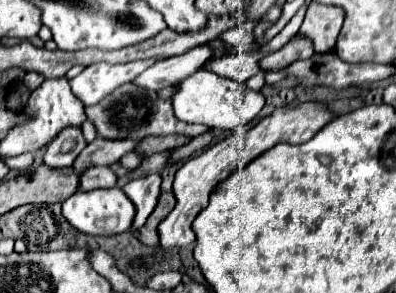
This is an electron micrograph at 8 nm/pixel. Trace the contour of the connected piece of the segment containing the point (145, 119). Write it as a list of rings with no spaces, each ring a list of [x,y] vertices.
[[[125,83],[117,87],[113,93],[103,97],[97,105],[85,107],[87,119],[95,125],[97,135],[103,139],[137,139],[143,141],[145,137],[157,137],[157,135],[185,135],[185,137],[197,137],[203,135],[207,129],[199,125],[189,125],[179,121],[173,115],[171,99],[161,99],[155,91],[147,91],[135,83]]]

